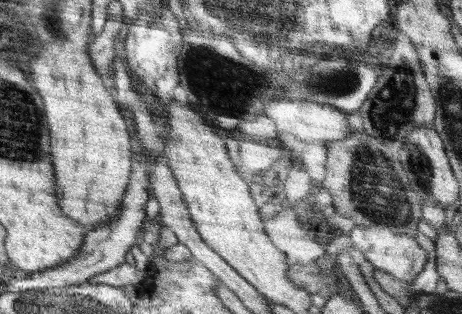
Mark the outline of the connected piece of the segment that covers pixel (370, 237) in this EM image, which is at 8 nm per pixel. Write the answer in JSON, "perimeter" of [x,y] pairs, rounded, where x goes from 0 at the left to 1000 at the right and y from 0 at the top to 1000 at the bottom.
{"perimeter":[[[773,717],[758,739],[760,771],[799,828],[814,857],[851,873],[872,895],[896,892],[916,860],[924,828],[924,799],[905,780],[896,755],[883,745],[855,745],[848,729],[825,720]]]}

